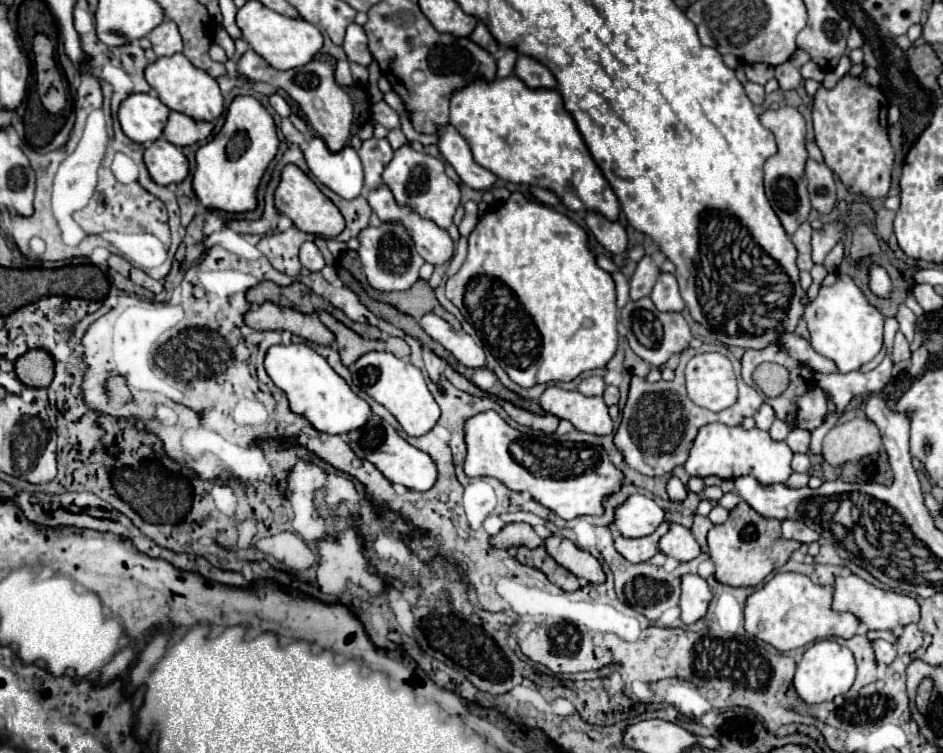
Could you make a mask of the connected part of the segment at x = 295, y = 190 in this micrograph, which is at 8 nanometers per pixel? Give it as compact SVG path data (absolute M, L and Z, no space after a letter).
M287 165L281 171L281 183L275 191L275 207L279 209L279 213L291 217L295 227L299 227L301 231L321 235L325 239L337 237L345 227L339 207L335 207L335 203L327 195L323 195L319 187L297 165Z

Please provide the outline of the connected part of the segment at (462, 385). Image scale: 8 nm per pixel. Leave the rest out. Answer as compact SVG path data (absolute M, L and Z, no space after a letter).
M449 365L445 367L445 377L457 387L457 389L461 389L461 391L467 391L467 393L471 393L471 395L485 395L485 391L481 391L475 383L471 383L471 381L467 381L463 375L459 375L455 369L451 369Z

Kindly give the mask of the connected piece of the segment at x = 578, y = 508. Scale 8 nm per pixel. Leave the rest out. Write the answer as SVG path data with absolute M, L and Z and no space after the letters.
M483 411L465 423L465 441L467 441L467 459L465 475L479 477L491 475L505 483L513 491L529 491L535 501L555 511L561 519L575 519L579 515L603 515L603 499L621 489L623 473L611 463L603 445L571 443L571 441L553 441L541 443L535 437L523 435L521 431L507 425L495 411Z

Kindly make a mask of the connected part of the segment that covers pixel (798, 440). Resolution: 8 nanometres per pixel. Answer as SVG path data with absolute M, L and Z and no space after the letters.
M795 427L795 429L791 429L791 433L785 441L787 441L787 445L791 447L793 453L809 453L811 431L803 431L801 427Z

